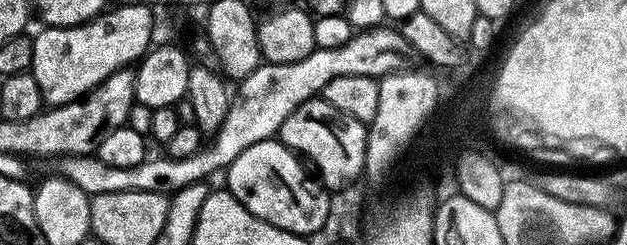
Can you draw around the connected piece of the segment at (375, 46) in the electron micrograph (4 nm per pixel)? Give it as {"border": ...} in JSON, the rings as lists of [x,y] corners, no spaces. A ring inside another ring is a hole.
{"border":[[[376,26],[356,31],[349,38],[349,42],[345,42],[345,46],[316,48],[300,61],[288,64],[260,63],[259,68],[253,70],[253,74],[238,81],[239,93],[234,93],[226,110],[229,113],[229,122],[226,122],[227,126],[222,130],[221,138],[217,138],[219,148],[195,160],[197,172],[203,178],[210,177],[207,168],[212,168],[214,173],[218,173],[220,170],[215,164],[218,164],[221,170],[226,169],[227,165],[233,162],[233,158],[241,154],[241,150],[262,140],[272,139],[285,122],[285,118],[289,118],[289,114],[293,114],[293,110],[297,110],[297,106],[301,106],[306,100],[318,97],[332,77],[341,74],[361,74],[381,78],[392,71],[396,67],[395,52],[405,48],[405,41],[394,27],[387,27],[391,26]]]}

